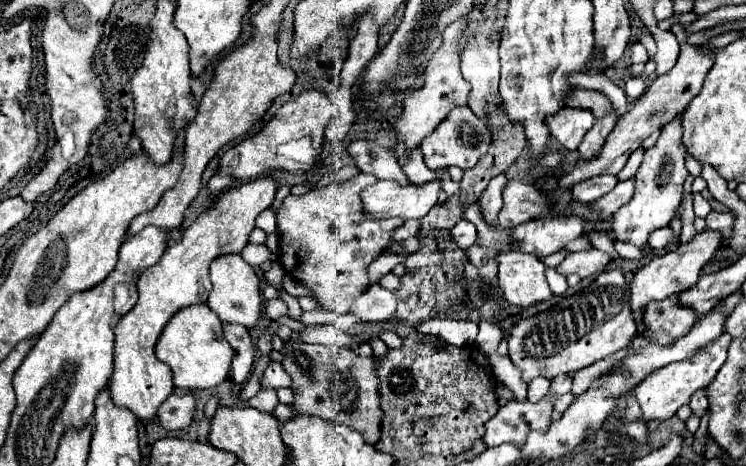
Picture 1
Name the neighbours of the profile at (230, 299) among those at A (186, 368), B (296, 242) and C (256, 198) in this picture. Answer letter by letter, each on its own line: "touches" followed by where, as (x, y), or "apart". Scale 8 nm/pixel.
A: touches (215, 313)
B: apart
C: touches (209, 271)

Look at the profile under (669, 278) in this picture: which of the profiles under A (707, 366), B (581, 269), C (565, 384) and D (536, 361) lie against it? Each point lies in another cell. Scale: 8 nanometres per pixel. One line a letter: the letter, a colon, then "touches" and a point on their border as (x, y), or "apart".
A: apart
B: apart
C: apart
D: touches (630, 310)

